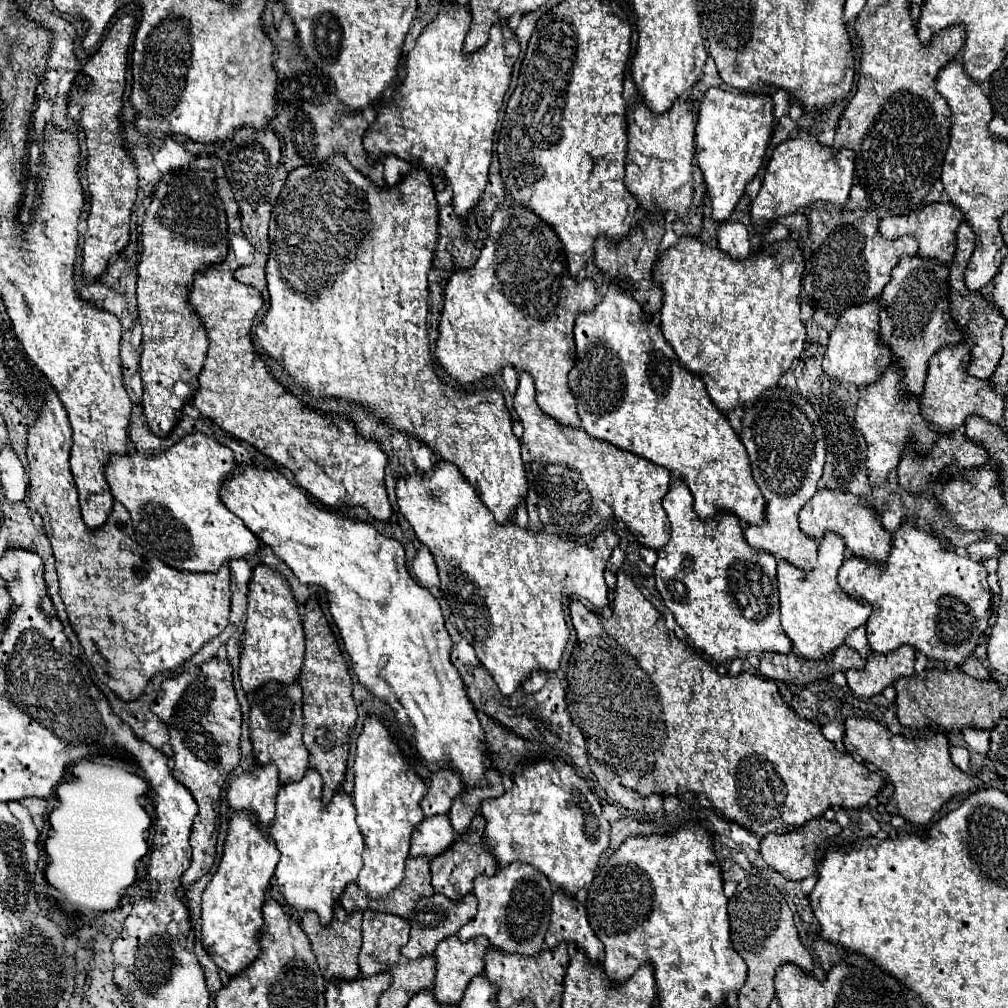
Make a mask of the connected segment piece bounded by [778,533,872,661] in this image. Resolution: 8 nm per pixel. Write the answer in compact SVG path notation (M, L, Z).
M828 533L820 545L818 545L818 563L814 571L800 571L794 569L790 563L786 561L778 561L778 589L780 589L780 617L782 617L782 627L786 631L786 635L790 637L790 641L794 643L796 651L812 661L818 661L822 657L828 657L834 649L838 649L838 645L844 645L844 639L848 637L848 633L852 633L854 629L858 629L860 625L864 625L872 613L872 605L868 601L860 601L854 599L850 595L846 595L840 585L838 585L838 569L842 567L842 561L846 559L846 547L842 543L842 539L836 533Z

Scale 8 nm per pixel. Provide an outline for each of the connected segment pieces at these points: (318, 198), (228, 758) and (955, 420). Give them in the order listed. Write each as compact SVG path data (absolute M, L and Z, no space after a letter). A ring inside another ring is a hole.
M330 157L322 165L316 167L300 167L294 169L288 175L288 181L282 189L282 195L278 199L278 205L274 209L272 221L270 221L270 257L266 265L266 279L268 279L268 291L270 291L270 309L264 317L264 321L256 327L256 339L264 353L276 361L284 373L292 377L292 381L298 381L298 385L308 393L312 399L344 399L352 401L356 405L366 407L368 413L372 413L378 421L382 421L386 427L396 429L412 439L418 439L426 447L432 449L432 453L448 463L454 463L460 473L464 473L464 479L474 487L476 495L482 499L482 503L492 511L498 523L512 521L516 509L520 503L526 501L528 495L528 483L526 483L526 471L520 459L520 441L512 433L512 421L510 413L504 405L502 393L498 389L484 389L478 393L466 393L466 391L454 391L446 385L442 385L436 377L433 368L433 354L428 345L428 327L426 327L426 315L429 313L429 282L428 273L432 269L434 251L438 241L438 203L434 197L434 187L426 175L424 169L414 169L408 173L396 187L374 187L364 175L360 175L344 157ZM334 245L342 245L342 261L338 261L338 273L334 269Z
M212 659L178 677L166 679L152 709L170 731L170 745L174 749L172 775L190 789L200 809L190 835L192 865L182 875L182 887L190 887L206 875L214 863L218 831L218 815L214 807L220 807L222 787L240 763L242 713L232 687L230 663Z
M960 343L956 347L944 347L930 359L924 393L920 397L920 413L938 433L952 433L960 429L970 415L982 417L992 425L1002 423L1004 397L990 387L990 381L980 381L968 375L966 373L968 361L970 361L970 347L966 343Z

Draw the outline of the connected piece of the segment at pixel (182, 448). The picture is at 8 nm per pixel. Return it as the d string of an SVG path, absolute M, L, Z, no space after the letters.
M192 433L162 455L144 457L132 451L126 457L112 457L106 465L106 479L114 499L128 509L136 539L146 551L182 573L216 573L224 563L246 559L262 547L220 499L222 485L236 467L228 447Z

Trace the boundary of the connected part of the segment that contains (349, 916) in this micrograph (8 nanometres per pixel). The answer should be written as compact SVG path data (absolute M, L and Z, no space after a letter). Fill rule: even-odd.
M336 903L334 907L334 917L332 923L328 927L322 927L318 921L318 915L308 911L302 917L302 929L308 935L310 943L312 943L312 951L318 959L318 965L322 969L322 977L326 981L334 981L334 979L344 979L344 981L352 981L354 977L360 975L358 971L358 951L360 951L360 925L362 925L362 913L354 911L354 913L346 913L342 909L340 903Z

